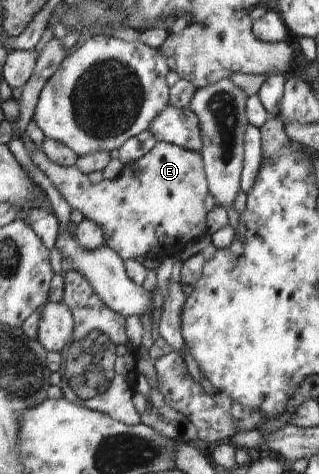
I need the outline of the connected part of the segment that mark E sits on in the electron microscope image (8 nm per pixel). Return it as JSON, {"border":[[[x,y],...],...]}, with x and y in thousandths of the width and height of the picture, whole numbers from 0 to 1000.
{"border":[[[492,300],[486,308],[455,327],[439,331],[420,342],[398,344],[386,348],[379,365],[364,376],[348,376],[345,380],[317,380],[310,386],[285,386],[273,376],[270,365],[248,361],[241,348],[197,352],[185,346],[166,344],[144,327],[135,316],[113,312],[110,316],[91,319],[91,327],[103,338],[103,344],[147,369],[160,380],[160,386],[185,401],[185,407],[210,422],[210,428],[226,437],[229,443],[251,445],[260,449],[263,458],[273,462],[288,462],[310,479],[317,479],[326,500],[326,517],[364,530],[382,546],[429,546],[429,542],[467,542],[467,534],[486,534],[483,542],[555,542],[555,534],[567,534],[580,525],[586,513],[611,508],[649,487],[649,445],[643,445],[643,416],[655,407],[658,399],[649,399],[649,388],[643,386],[643,365],[636,365],[636,342],[633,327],[627,321],[605,319],[599,314],[583,314],[561,310],[549,304],[533,304],[530,300]]]}

